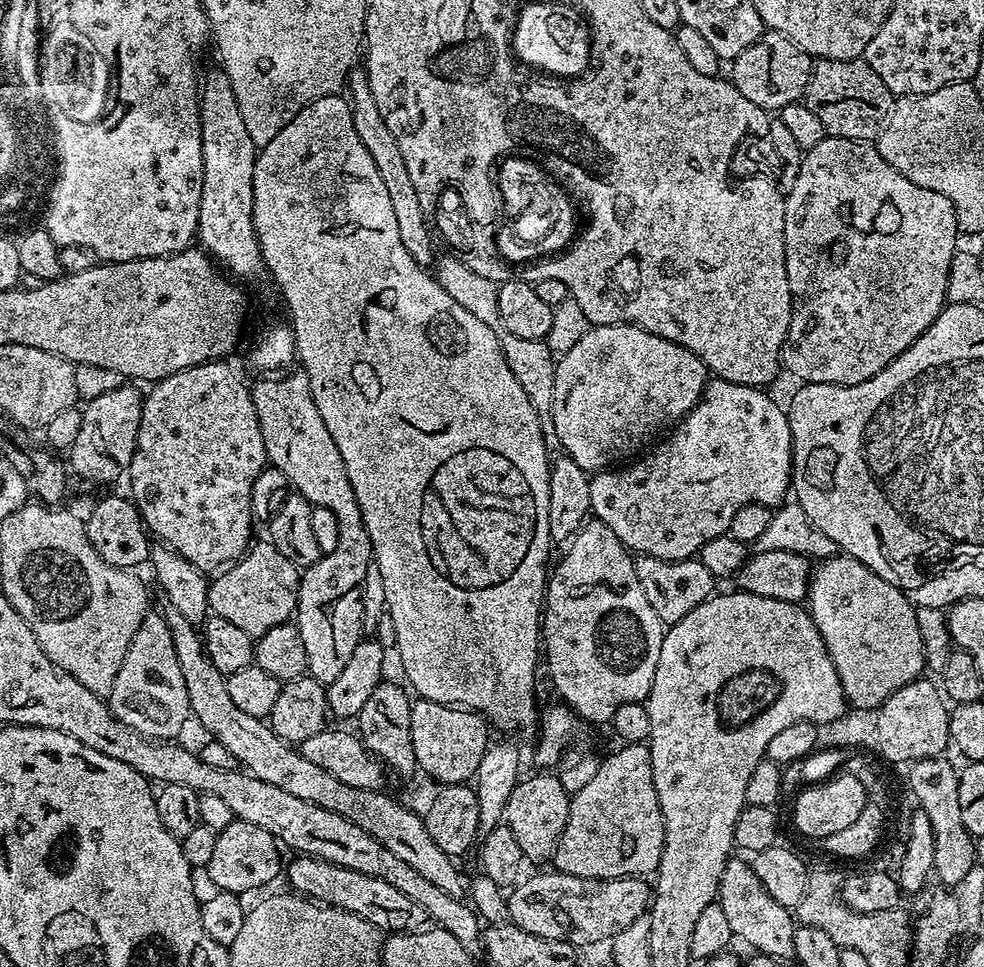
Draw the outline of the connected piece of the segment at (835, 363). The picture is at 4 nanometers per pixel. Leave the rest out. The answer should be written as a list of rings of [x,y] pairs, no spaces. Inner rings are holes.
[[[828,136],[819,140],[812,148],[803,153],[801,168],[798,170],[794,186],[787,189],[784,196],[784,269],[788,279],[788,289],[792,291],[794,307],[788,323],[788,332],[784,336],[784,345],[780,347],[780,368],[788,371],[794,379],[806,384],[857,384],[874,378],[894,358],[903,354],[915,340],[927,330],[946,307],[946,280],[952,255],[957,251],[956,216],[952,204],[944,196],[932,190],[926,190],[905,179],[877,154],[871,143],[858,140],[843,140],[837,136]]]

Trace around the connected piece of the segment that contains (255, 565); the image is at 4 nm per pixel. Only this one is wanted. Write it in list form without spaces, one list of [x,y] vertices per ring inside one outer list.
[[[270,542],[253,543],[239,560],[227,565],[216,581],[209,583],[208,606],[211,615],[226,618],[246,634],[259,638],[274,626],[289,623],[296,610],[301,569],[287,560]]]

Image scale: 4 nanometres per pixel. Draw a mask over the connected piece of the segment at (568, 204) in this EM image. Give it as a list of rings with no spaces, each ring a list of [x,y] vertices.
[[[523,158],[501,159],[494,172],[494,184],[498,196],[500,192],[500,216],[508,227],[496,244],[494,240],[495,251],[516,266],[551,257],[552,244],[563,245],[564,232],[576,224],[578,208],[572,197],[536,161]]]

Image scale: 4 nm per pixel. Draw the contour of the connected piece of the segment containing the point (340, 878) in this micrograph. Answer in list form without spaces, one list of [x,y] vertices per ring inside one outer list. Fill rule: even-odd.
[[[297,855],[296,860],[287,861],[286,876],[293,893],[299,894],[313,902],[340,908],[344,912],[370,922],[373,928],[384,934],[398,932],[419,932],[425,927],[424,911],[416,902],[406,898],[402,890],[394,890],[390,882],[382,882],[382,878],[374,878],[366,874],[358,874],[358,870],[339,868],[337,864],[328,864],[325,860],[313,860],[311,856]]]

